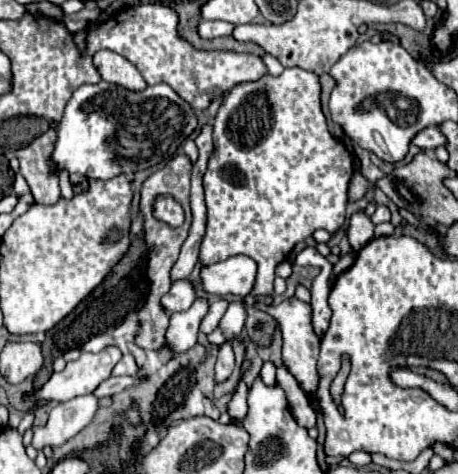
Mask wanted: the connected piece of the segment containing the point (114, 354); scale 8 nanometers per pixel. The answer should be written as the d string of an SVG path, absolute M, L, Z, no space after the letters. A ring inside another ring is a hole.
M108 345L98 353L82 353L80 359L70 361L62 373L54 373L42 389L34 391L34 397L60 403L94 393L94 389L112 375L112 369L120 359L122 351L114 345Z

